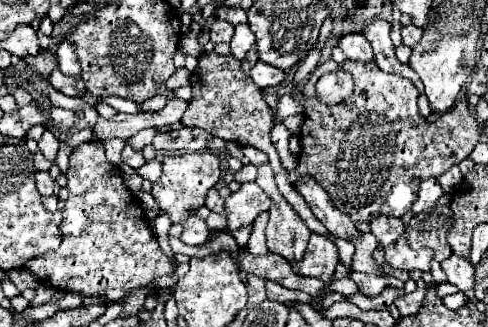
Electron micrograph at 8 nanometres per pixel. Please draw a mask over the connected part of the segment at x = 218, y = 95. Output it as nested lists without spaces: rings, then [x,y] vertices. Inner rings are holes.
[[[210,51],[210,53],[200,55],[198,67],[190,75],[190,87],[192,87],[192,101],[190,101],[184,117],[182,117],[184,125],[206,129],[206,131],[210,131],[212,135],[216,135],[224,141],[236,141],[236,143],[246,141],[248,145],[254,145],[254,147],[262,149],[264,153],[268,153],[268,161],[274,169],[278,189],[282,191],[286,201],[294,207],[294,211],[302,217],[302,221],[306,221],[306,225],[312,233],[318,233],[318,235],[330,239],[330,231],[326,231],[322,227],[322,223],[314,217],[314,213],[310,211],[306,201],[300,197],[300,193],[294,187],[290,187],[290,183],[286,179],[288,171],[282,167],[282,163],[278,159],[278,151],[276,151],[274,143],[270,141],[270,131],[274,127],[274,113],[268,107],[268,103],[264,101],[262,91],[242,71],[240,61],[232,53],[218,55],[218,53]],[[204,67],[208,67],[208,69],[204,69]]]

